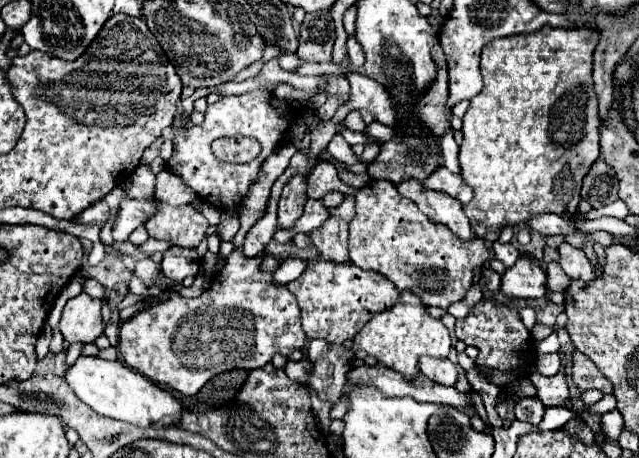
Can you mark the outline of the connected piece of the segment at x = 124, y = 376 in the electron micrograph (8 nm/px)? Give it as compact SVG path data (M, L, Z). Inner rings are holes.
M79 356L77 362L65 374L73 392L97 414L115 418L121 422L129 422L141 428L169 428L181 420L183 406L181 402L167 390L153 384L149 378L139 376L129 366L121 362L99 360L93 356Z

